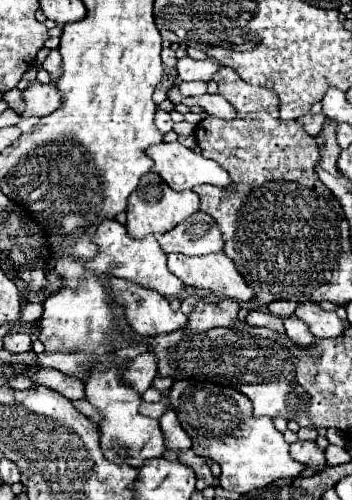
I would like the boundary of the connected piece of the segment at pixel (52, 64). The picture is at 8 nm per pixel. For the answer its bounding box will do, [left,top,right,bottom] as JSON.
[42,49,62,81]

